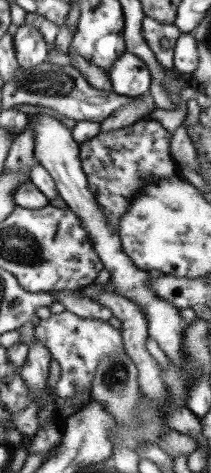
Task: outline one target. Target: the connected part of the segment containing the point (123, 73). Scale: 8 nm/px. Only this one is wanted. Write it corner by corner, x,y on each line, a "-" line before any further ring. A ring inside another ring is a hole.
128,51
112,64
108,74
113,91
130,98
148,92
152,81
144,61

